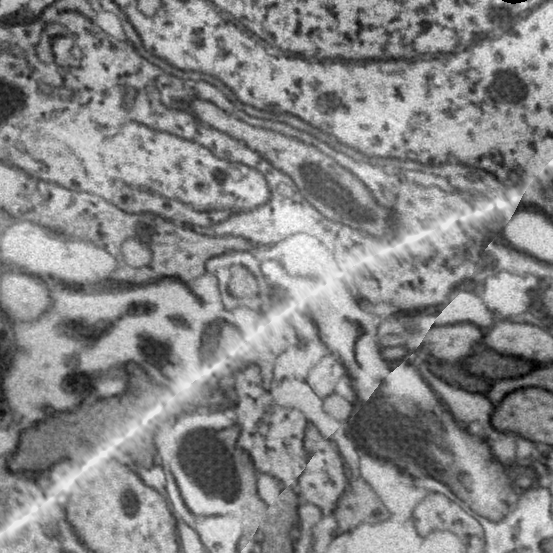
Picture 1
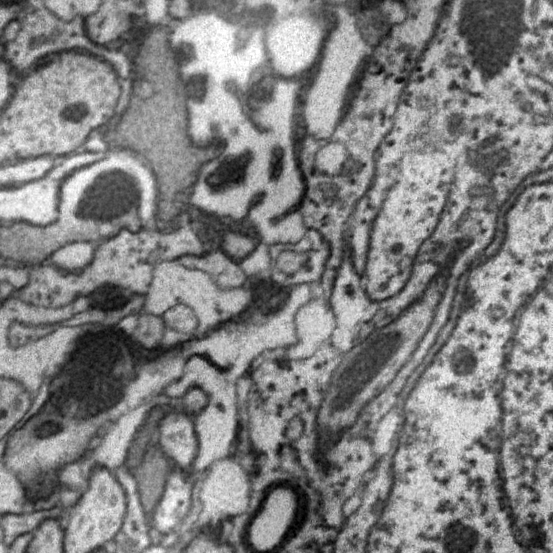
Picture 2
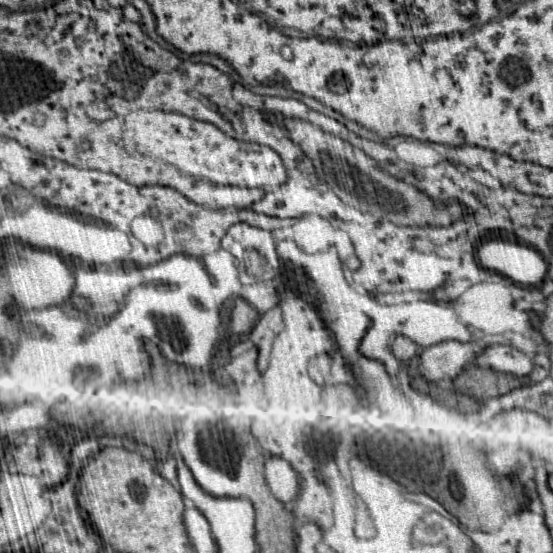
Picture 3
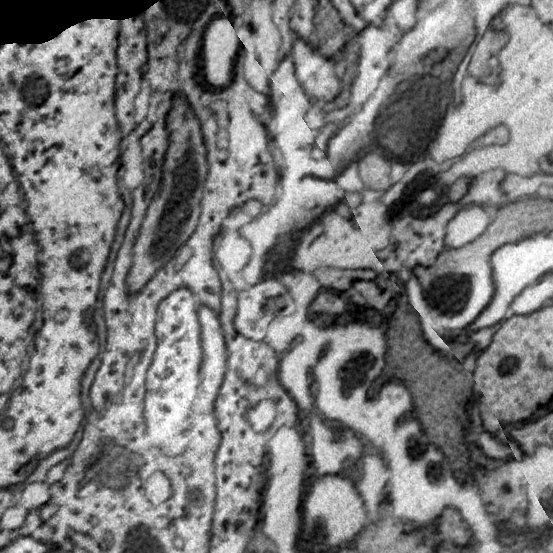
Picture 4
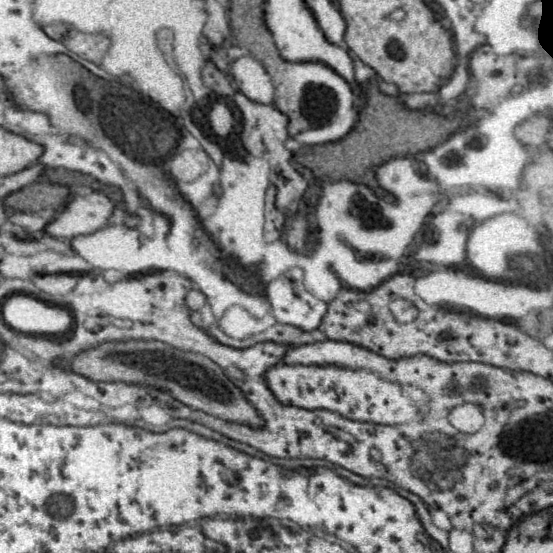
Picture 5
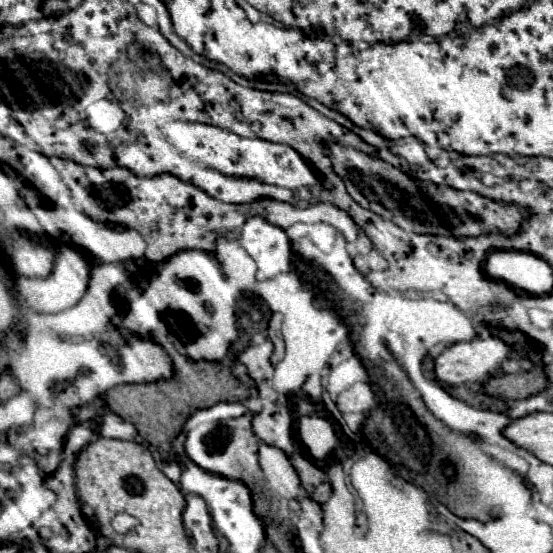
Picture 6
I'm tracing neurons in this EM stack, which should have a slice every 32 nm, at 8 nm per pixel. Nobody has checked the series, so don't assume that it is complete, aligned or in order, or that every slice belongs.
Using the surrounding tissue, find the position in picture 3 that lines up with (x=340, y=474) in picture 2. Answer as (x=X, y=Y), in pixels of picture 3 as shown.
(x=461, y=195)

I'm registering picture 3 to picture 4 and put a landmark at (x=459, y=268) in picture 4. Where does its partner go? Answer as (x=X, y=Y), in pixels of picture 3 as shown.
(x=243, y=461)

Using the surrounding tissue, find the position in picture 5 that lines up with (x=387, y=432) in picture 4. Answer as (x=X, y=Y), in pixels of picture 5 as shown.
(x=431, y=186)

